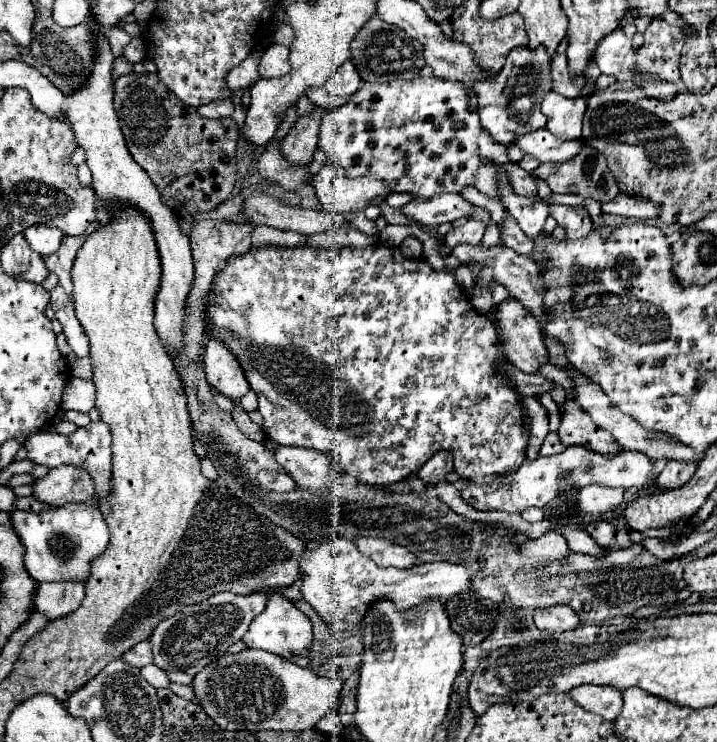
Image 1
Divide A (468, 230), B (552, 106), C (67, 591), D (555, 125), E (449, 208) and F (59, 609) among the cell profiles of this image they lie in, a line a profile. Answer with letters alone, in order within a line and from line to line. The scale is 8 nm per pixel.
A
B D
C F
E

